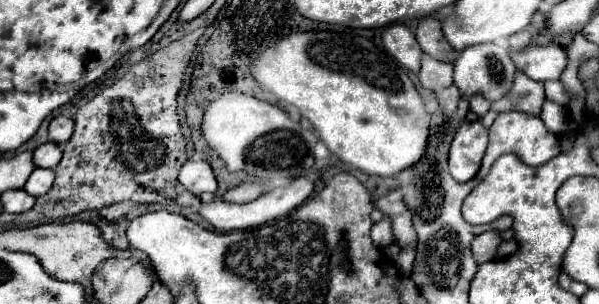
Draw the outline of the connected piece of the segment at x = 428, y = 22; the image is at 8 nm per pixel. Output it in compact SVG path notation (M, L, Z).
M425 18L417 26L417 42L425 54L441 62L455 62L459 52L453 52L453 46L445 42L441 34L441 22L435 18Z

